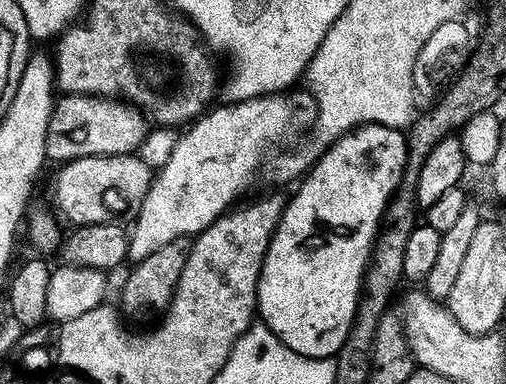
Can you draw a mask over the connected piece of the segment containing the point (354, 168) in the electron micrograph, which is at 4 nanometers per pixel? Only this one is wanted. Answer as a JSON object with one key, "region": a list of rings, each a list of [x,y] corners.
{"region":[[[363,124],[338,137],[334,142],[332,148],[323,157],[320,158],[319,156],[310,167],[310,171],[298,181],[297,187],[299,189],[296,190],[295,197],[286,201],[283,217],[275,228],[273,238],[269,242],[269,250],[265,254],[265,262],[261,266],[261,274],[257,282],[257,298],[255,299],[258,319],[266,324],[269,330],[273,330],[273,334],[277,334],[280,342],[289,346],[289,350],[314,360],[334,357],[335,353],[341,350],[341,346],[349,334],[349,326],[355,320],[359,288],[363,284],[363,271],[367,268],[371,248],[375,245],[375,236],[380,230],[383,212],[387,208],[387,201],[395,193],[395,187],[401,182],[403,168],[407,165],[406,135],[398,128],[381,124]]]}

